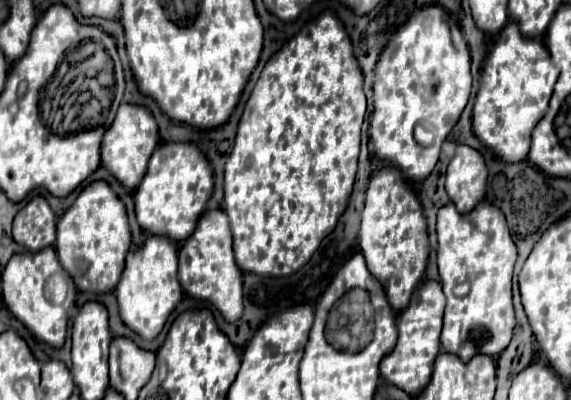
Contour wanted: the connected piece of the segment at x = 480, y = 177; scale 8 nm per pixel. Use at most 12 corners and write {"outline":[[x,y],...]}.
{"outline":[[458,143],[446,191],[460,213],[486,193],[478,149]]}

